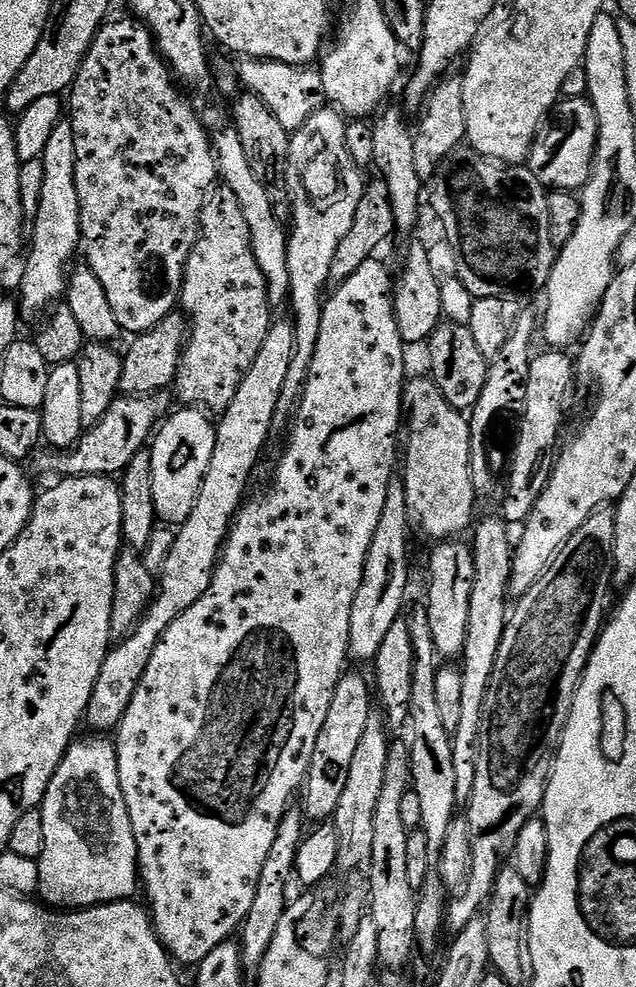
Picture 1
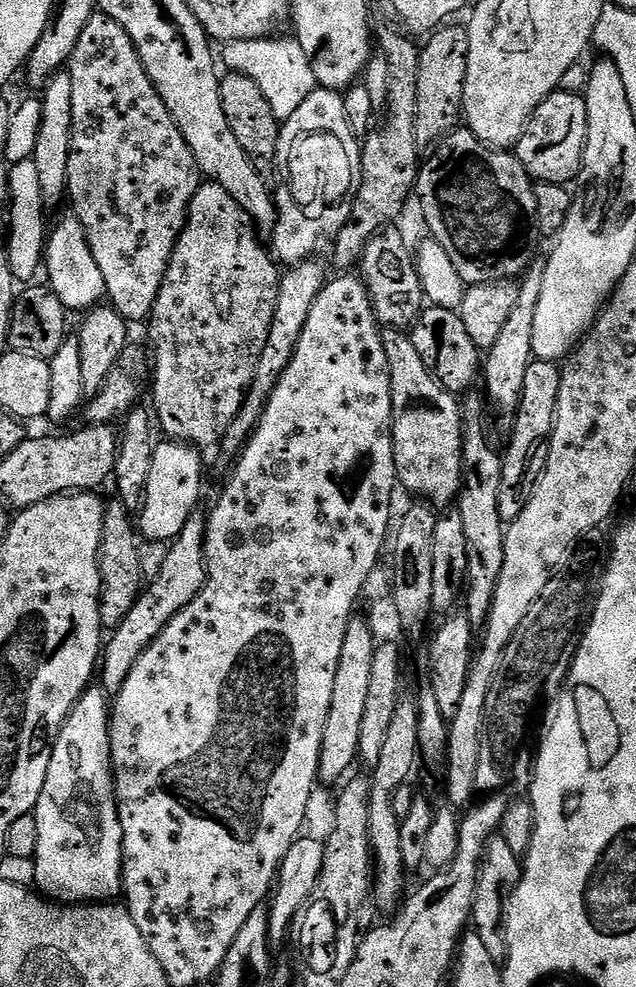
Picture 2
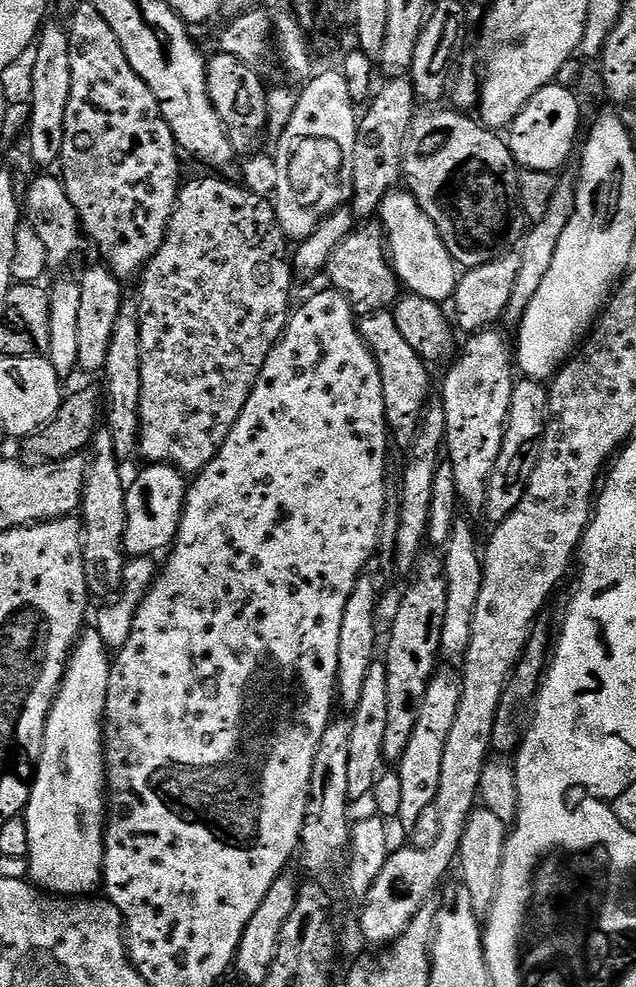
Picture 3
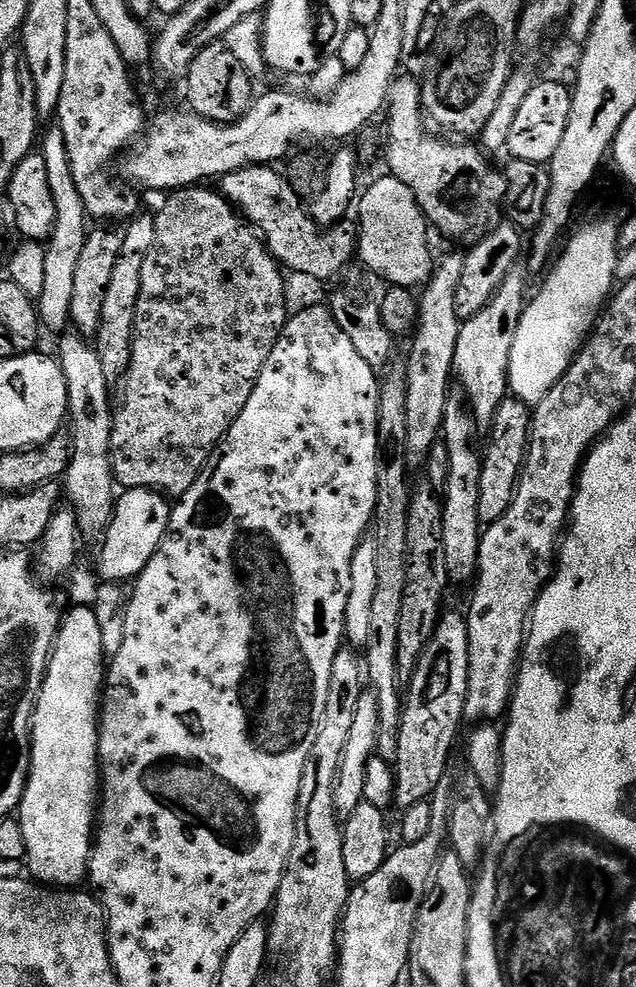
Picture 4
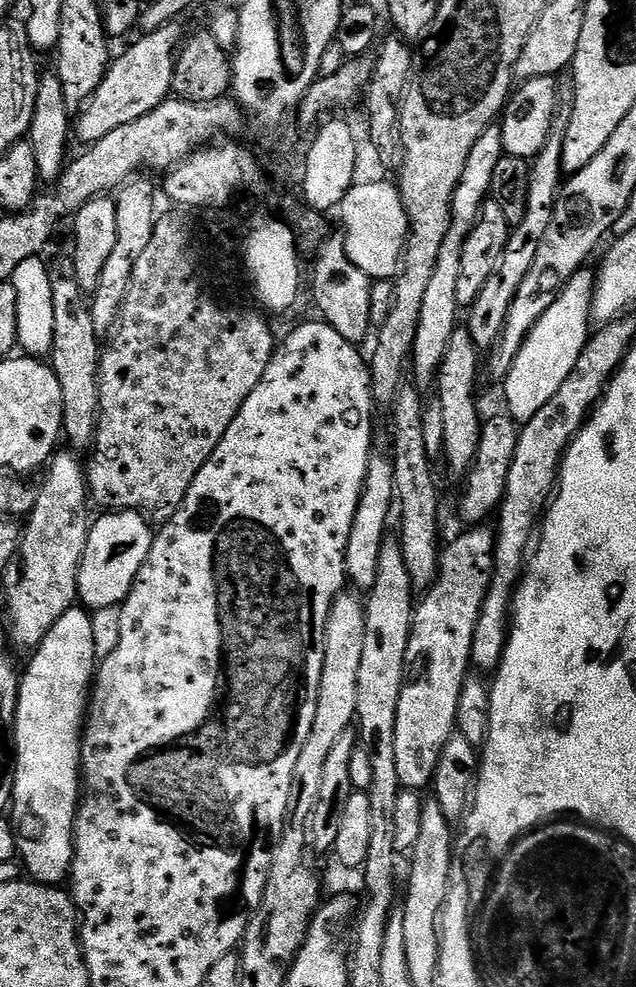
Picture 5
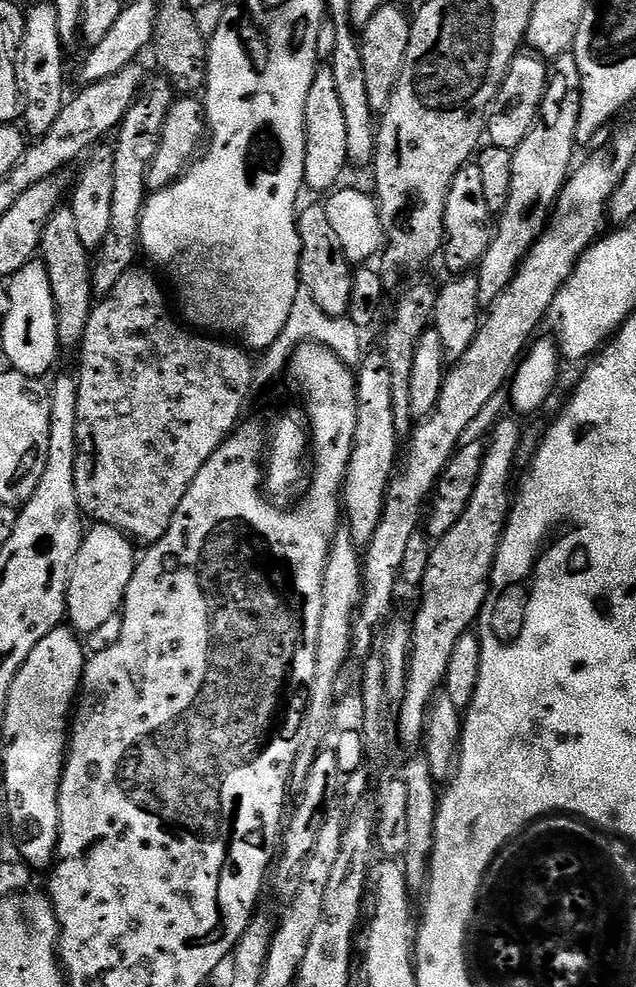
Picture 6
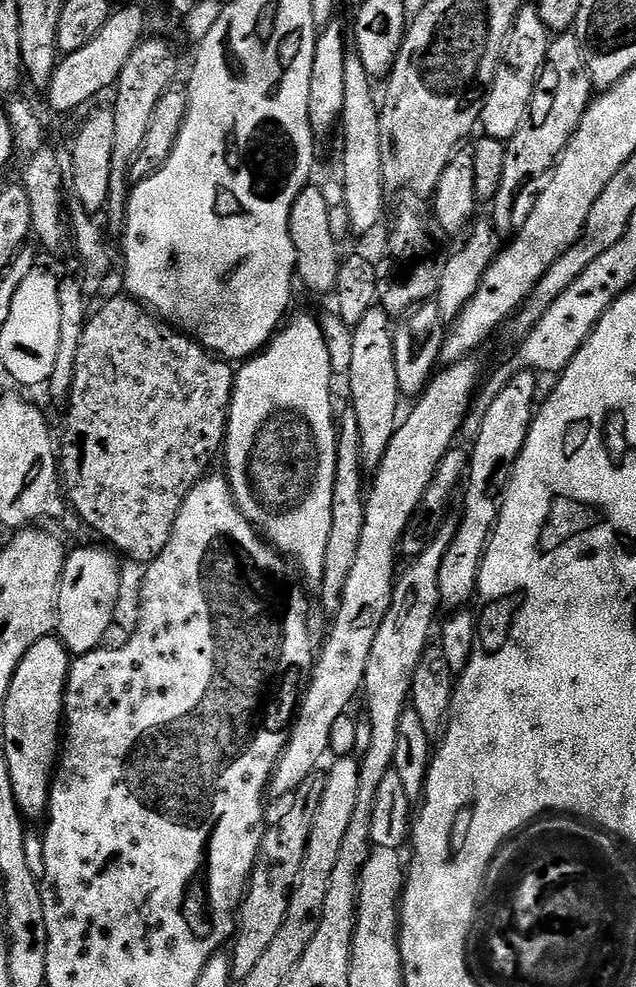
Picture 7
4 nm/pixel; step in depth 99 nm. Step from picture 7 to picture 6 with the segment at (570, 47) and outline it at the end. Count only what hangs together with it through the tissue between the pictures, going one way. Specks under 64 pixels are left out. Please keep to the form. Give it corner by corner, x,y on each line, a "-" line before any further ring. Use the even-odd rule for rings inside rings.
575,55
555,57
550,64
540,117
536,119
530,134
526,134
523,142
513,151
510,202
506,202
506,210
499,213
495,221
492,242
478,269
476,280
480,299
485,305
495,303
506,286
510,286
514,274
527,258
528,251
545,235
550,213
556,207
556,198
574,168
572,151
578,148
576,131
581,106
582,74
578,70

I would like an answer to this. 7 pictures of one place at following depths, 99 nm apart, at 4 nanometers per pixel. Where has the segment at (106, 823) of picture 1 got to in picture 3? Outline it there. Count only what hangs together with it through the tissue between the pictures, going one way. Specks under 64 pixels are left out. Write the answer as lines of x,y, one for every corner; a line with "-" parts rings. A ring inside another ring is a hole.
95,626
85,627
68,658
68,667
56,701
48,715
44,745
32,793
22,815
30,830
30,850
27,854
28,875
37,888
54,896
75,898
95,893
104,878
104,825
106,823
106,773
104,770
104,707
106,690
110,686
113,657
102,642

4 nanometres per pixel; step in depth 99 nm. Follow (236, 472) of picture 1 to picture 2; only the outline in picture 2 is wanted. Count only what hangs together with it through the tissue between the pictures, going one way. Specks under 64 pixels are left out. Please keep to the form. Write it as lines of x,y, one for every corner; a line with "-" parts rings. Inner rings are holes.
309,258
300,264
291,265
280,277
278,306
274,306
274,322
270,322
270,334
266,338
266,346
262,346
262,358
258,358
254,382
246,394
242,410
238,410
238,418
230,422
224,439
218,445
219,451
224,451
229,458
235,457
243,450
244,443
252,437
252,431
260,421
270,394
278,386
278,378
290,364
290,358
294,356
298,338
302,336
302,326
306,326
306,318
310,314
310,306
314,306
320,289
329,279
330,272
326,264
324,269
323,262
316,259
-
203,511
193,512
192,517
182,526
182,534
168,544
168,553
162,562
162,570
153,580
147,581
146,587
141,591
136,605
126,614
126,618
107,637
102,648
102,667
98,672
98,680
105,693
115,694
130,676
130,670
134,668
134,662
152,645
154,638
204,588
204,531
208,528
208,521

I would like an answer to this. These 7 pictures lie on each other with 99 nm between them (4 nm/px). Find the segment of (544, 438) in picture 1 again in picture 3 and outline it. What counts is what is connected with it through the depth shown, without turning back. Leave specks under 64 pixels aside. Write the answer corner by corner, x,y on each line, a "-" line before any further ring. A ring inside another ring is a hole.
517,379
512,385
508,429
502,442
502,454
498,454
498,462
494,462
494,474
490,474
484,503
483,515
488,516
489,525
495,526
510,518
518,502
522,502
522,494
526,494
530,474
534,474
534,466
540,454
540,439
544,436
547,426
548,388
539,380

